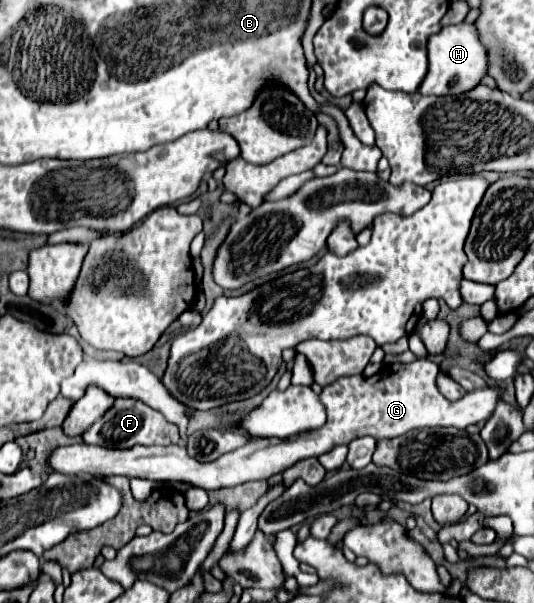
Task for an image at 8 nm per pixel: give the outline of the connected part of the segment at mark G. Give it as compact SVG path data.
M416 360L412 364L384 366L372 378L346 376L326 386L320 394L326 406L328 420L322 428L302 432L292 438L256 438L236 452L224 454L214 462L198 462L188 456L184 446L134 446L128 450L112 450L90 444L62 446L52 452L48 466L60 474L90 474L90 476L126 476L148 478L154 482L188 482L204 490L218 490L226 486L238 486L248 480L266 480L278 472L284 472L292 464L304 458L322 456L338 444L348 444L360 436L372 436L376 440L396 438L416 428L428 426L456 426L466 428L470 424L486 422L496 410L496 404L504 400L504 386L484 386L468 392L458 402L448 402L436 388L438 366L430 360Z

